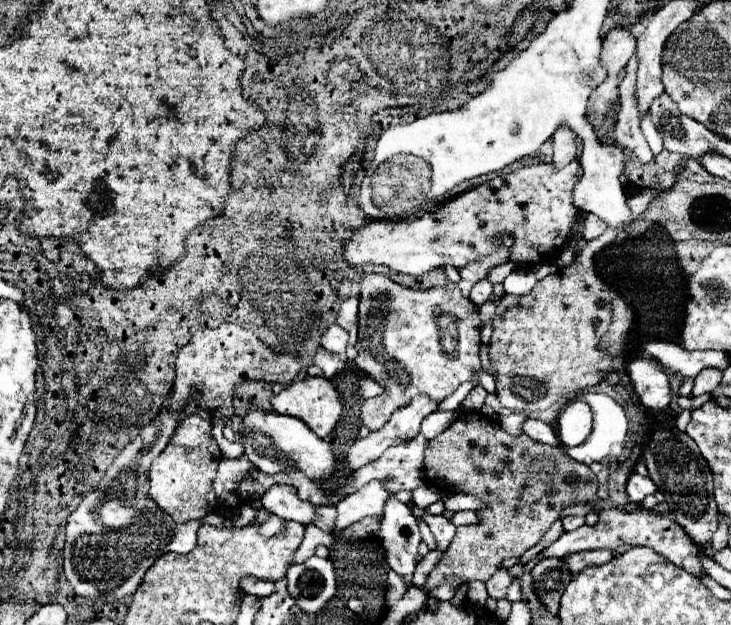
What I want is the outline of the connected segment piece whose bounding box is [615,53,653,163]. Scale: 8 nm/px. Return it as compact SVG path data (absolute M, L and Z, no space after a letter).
M633 53L633 57L627 63L627 75L619 85L621 111L619 111L619 121L615 127L615 143L619 147L633 151L643 163L649 163L653 159L653 153L639 129L639 115L637 115L637 101L635 101L637 65L639 65L639 55Z

